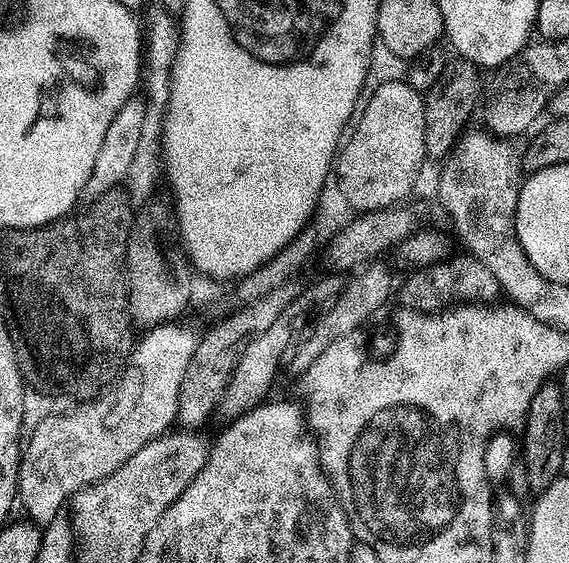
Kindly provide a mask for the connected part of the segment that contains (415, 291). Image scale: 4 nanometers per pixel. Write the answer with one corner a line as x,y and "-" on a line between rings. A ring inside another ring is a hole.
459,254
453,259
441,258
412,274
414,276
407,281
400,297
403,306
410,311
440,313
457,305
488,305
491,299
501,298
502,292
494,273
490,273
490,269
473,255

